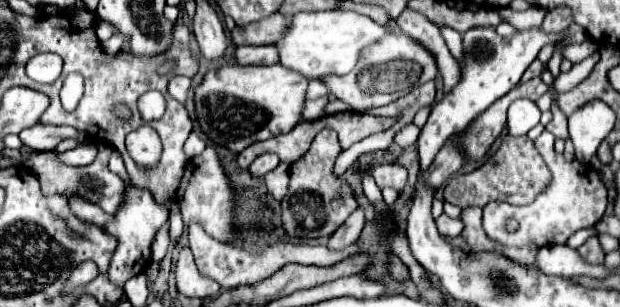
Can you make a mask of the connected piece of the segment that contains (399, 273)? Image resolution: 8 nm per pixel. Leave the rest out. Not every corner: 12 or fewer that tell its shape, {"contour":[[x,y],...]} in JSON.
{"contour":[[389,257],[389,275],[395,281],[405,281],[409,277],[407,267],[395,257]]}

